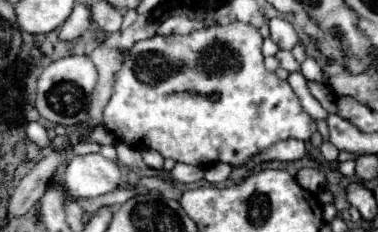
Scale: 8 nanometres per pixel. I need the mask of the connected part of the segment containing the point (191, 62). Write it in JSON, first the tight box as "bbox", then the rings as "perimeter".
{"bbox":[104,22,318,168],"perimeter":[[[226,22],[186,36],[154,36],[128,50],[124,68],[116,74],[114,94],[104,108],[104,126],[132,148],[152,148],[164,158],[206,168],[216,162],[242,164],[266,146],[296,138],[308,142],[318,130],[316,120],[302,110],[298,96],[286,80],[266,70],[262,36],[244,22]]]}

